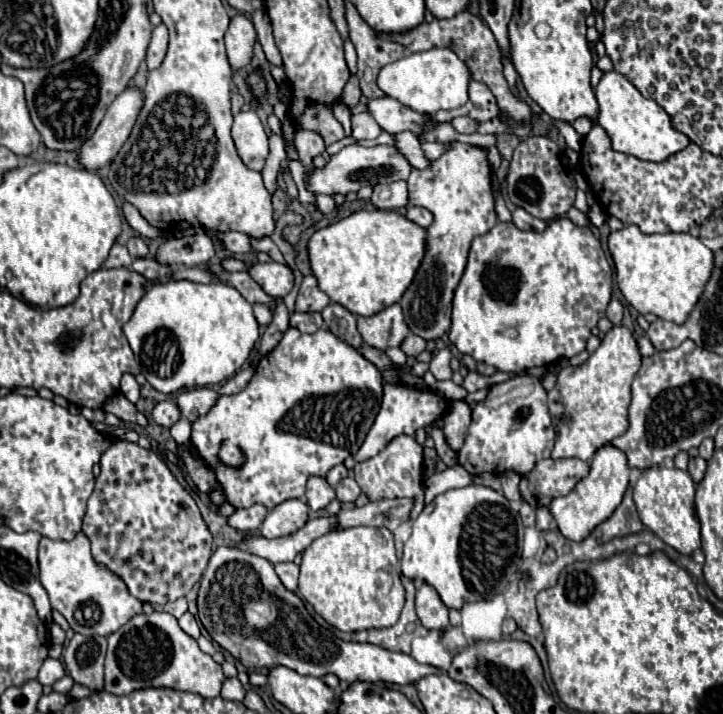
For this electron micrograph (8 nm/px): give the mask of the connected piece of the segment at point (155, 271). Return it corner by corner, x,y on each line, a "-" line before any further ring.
139,258
131,264
131,270
143,274
145,278
159,278
165,280
171,272
171,266
161,266
159,262
155,262
153,258

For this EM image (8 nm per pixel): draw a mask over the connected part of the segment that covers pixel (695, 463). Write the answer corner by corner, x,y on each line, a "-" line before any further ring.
701,456
689,460
689,470
687,470
687,472
689,472
689,476
693,478
695,484
699,484
699,482
703,480
703,476
705,476
705,468
707,468
707,462
705,462

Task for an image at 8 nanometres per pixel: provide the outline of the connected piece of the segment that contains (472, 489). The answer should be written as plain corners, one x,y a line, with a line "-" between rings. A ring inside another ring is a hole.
469,484
465,488
447,490
439,494
431,504
423,508
417,520
413,520
411,538
403,546
401,554
401,572
409,580
423,580
433,586
447,608
461,610
467,602
491,600
505,592
509,586
507,570
513,568
521,560
523,550
523,522
519,512
515,512
509,500
491,488

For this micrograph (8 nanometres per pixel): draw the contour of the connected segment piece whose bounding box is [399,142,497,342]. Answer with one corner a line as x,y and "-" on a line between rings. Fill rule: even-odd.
453,142
451,150
439,160
425,170
413,170
407,180
409,206
423,206
435,216
433,224
427,228
425,260
399,302
407,328
425,342
439,340
451,328
453,292
465,272
471,242
497,224
489,174
491,170
483,148

